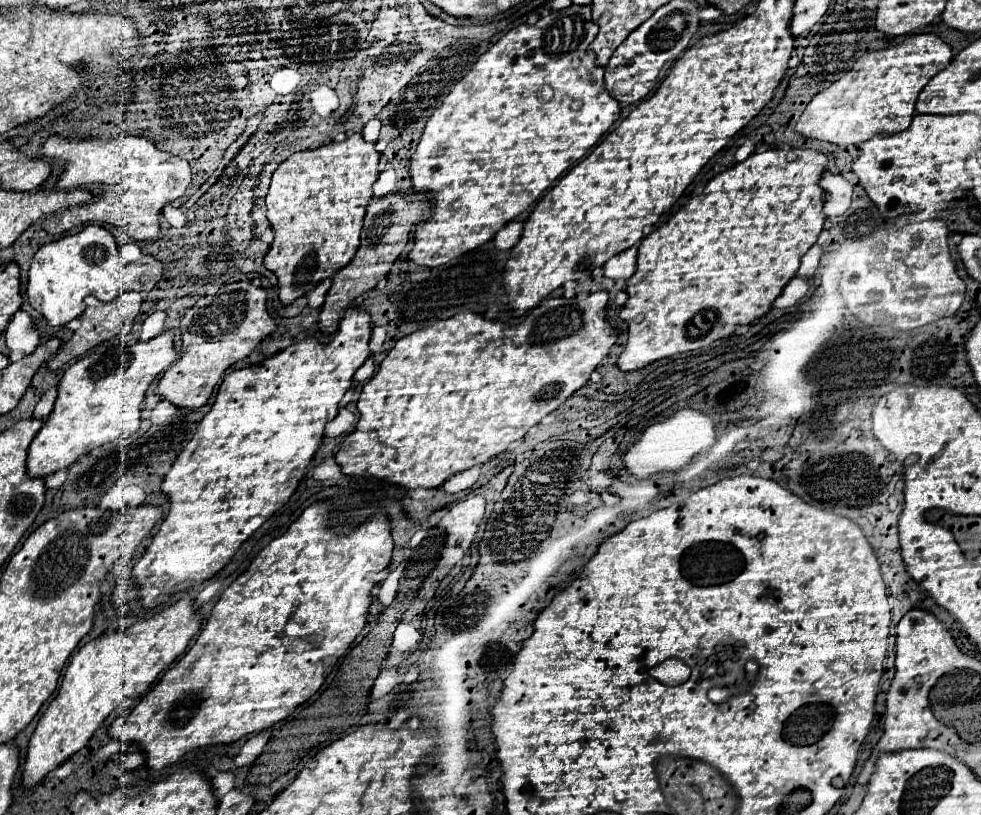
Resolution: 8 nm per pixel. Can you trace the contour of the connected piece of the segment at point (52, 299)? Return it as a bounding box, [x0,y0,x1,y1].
[28,224,122,326]

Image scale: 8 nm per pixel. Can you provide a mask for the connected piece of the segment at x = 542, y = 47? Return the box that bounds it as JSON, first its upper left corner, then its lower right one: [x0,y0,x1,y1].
[408,4,620,266]

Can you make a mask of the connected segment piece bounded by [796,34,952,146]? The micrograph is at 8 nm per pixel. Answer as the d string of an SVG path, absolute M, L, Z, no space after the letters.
M936 34L910 36L898 46L868 52L858 58L854 68L838 82L812 98L796 124L796 132L806 138L832 142L838 146L860 146L876 134L886 136L902 132L914 118L914 104L920 90L934 74L944 70L950 60L950 46Z

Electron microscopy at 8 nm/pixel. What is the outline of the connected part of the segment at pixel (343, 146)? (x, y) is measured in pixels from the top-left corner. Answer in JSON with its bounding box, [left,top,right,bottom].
[264,134,380,306]

